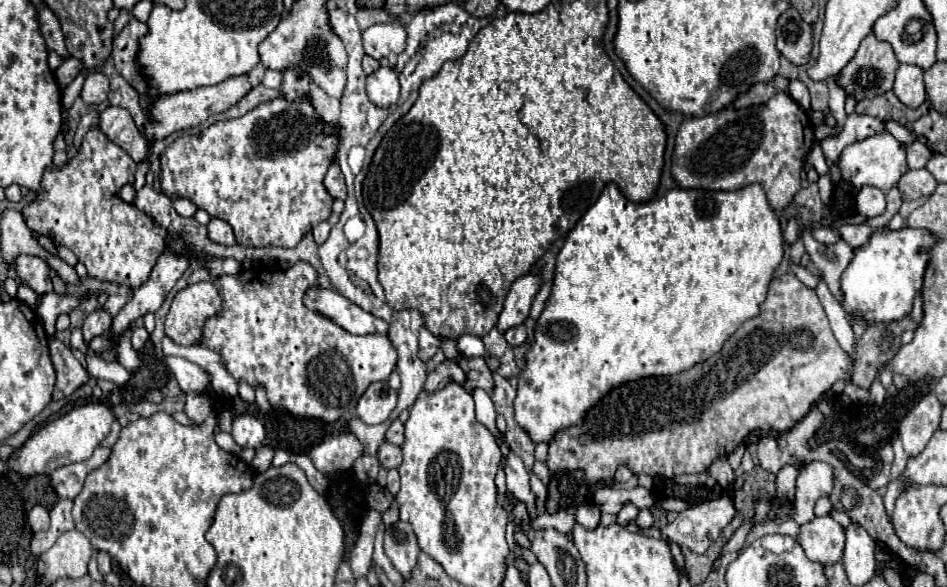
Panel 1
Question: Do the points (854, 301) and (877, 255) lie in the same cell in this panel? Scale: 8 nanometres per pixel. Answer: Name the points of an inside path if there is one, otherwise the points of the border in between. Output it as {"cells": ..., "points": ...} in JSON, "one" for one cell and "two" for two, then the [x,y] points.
{"cells":"one","points":[[851,300]]}

